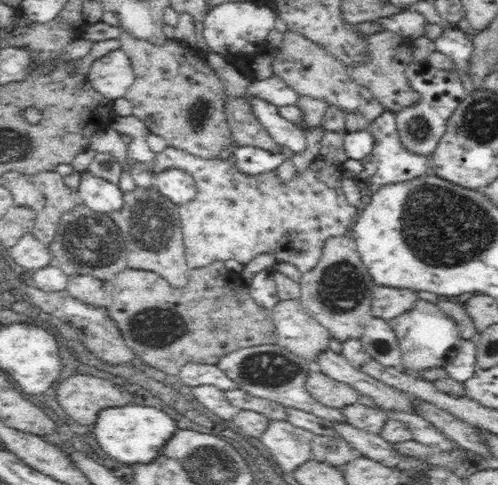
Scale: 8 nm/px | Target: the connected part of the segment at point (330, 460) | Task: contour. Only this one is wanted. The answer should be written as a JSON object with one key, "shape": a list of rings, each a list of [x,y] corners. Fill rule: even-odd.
{"shape":[[[314,435],[311,442],[312,458],[318,462],[340,467],[360,457],[359,450],[352,448],[342,437]]]}

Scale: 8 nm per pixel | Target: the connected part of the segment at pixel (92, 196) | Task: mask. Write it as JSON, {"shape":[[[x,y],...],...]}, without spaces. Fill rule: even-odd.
{"shape":[[[89,171],[80,172],[77,191],[83,204],[98,214],[109,214],[124,204],[123,191],[119,185],[96,178]]]}

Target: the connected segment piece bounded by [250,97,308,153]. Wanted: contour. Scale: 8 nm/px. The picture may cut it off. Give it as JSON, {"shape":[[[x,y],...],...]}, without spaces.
{"shape":[[[250,97],[250,100],[254,115],[276,144],[290,149],[292,153],[306,151],[308,141],[306,141],[305,131],[296,124],[282,119],[282,116],[278,115],[278,107],[274,104],[254,99],[254,97]]]}

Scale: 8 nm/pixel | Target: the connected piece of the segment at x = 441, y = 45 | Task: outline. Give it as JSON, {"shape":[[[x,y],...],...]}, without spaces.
{"shape":[[[444,26],[442,34],[434,40],[435,50],[453,60],[453,70],[468,75],[468,62],[472,56],[473,40],[458,26]]]}

